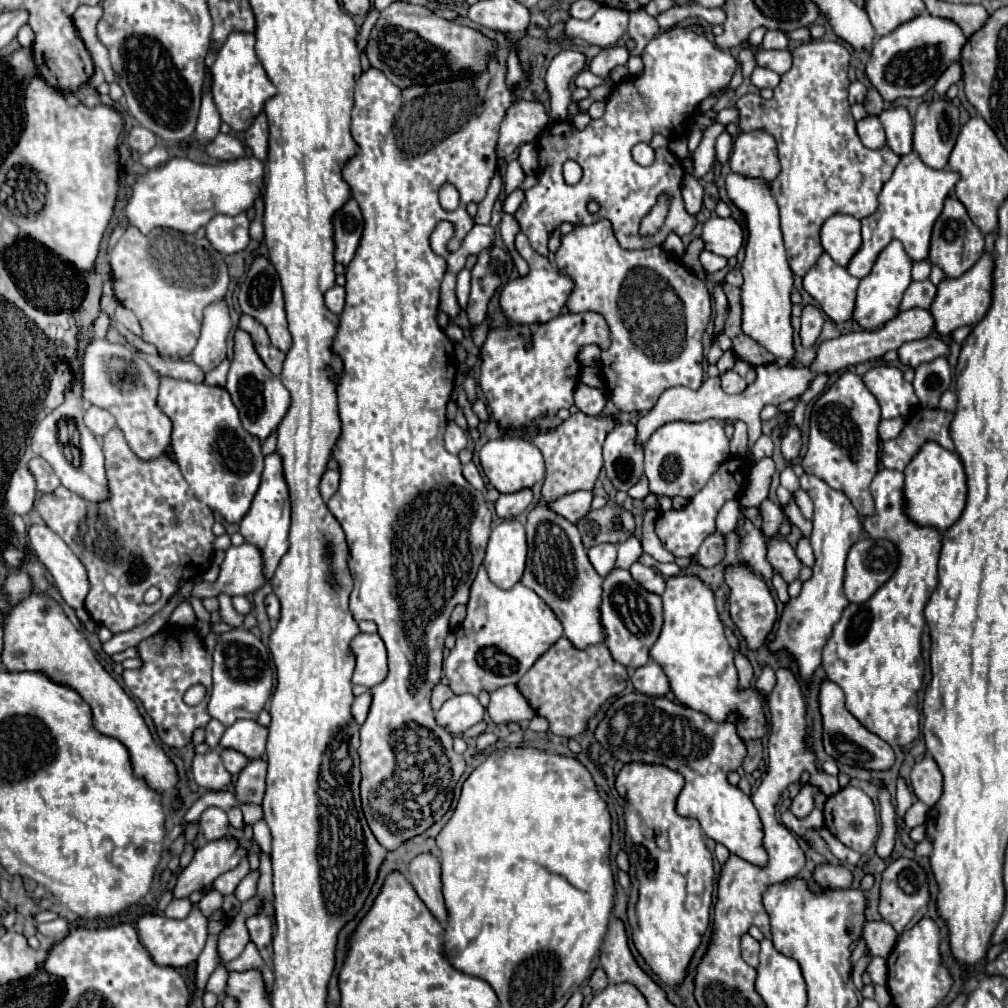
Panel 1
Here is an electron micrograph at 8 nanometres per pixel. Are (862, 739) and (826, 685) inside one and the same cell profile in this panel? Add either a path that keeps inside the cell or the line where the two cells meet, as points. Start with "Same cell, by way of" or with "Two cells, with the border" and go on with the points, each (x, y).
Same cell, by way of (861, 738)

